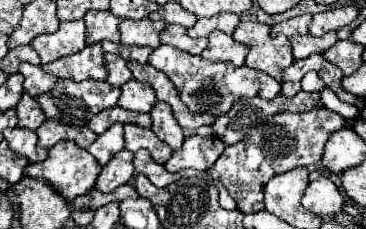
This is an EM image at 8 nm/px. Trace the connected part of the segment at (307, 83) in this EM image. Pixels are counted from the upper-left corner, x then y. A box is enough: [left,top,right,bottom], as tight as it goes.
[301,71,326,92]

